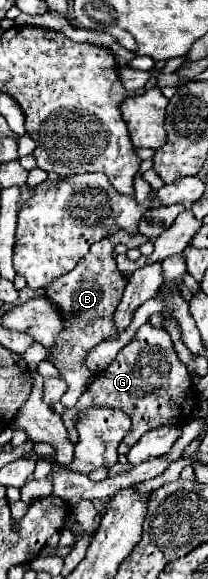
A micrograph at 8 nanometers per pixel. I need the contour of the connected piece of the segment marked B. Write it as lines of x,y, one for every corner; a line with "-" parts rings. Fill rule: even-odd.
124,229
116,231
114,235
108,235
100,241
96,241
90,251
78,261
78,265
54,279
48,287
46,287
46,295
62,309
62,315
66,317
68,321
68,327
64,333
58,335
58,341
56,345
52,347
54,349
54,365
60,369
62,377
66,379
68,383
68,391
66,395
60,399
64,407
76,407
78,403
78,397
86,391
86,387
90,385
90,371
84,367
84,357
86,353
98,345
100,341
106,341
114,335
114,323
112,323
112,315
122,299
122,291
126,287
126,279
118,273
116,269
116,259
112,257
114,253
114,247
118,243
124,243
124,245
130,245
130,247
140,247
144,243
148,243
148,239
140,233
132,235
-
88,321
94,321
94,323
88,323

